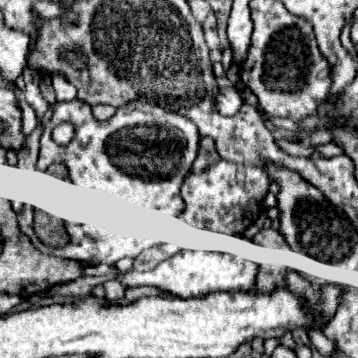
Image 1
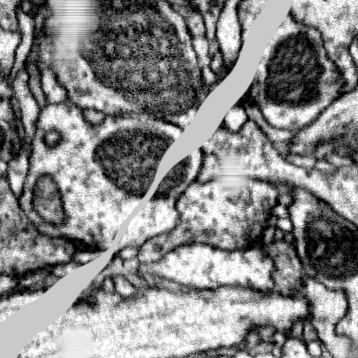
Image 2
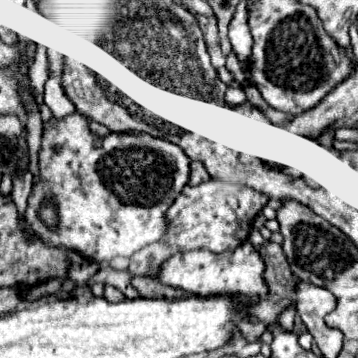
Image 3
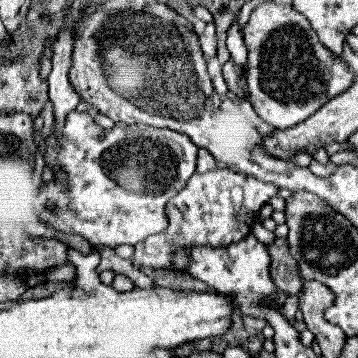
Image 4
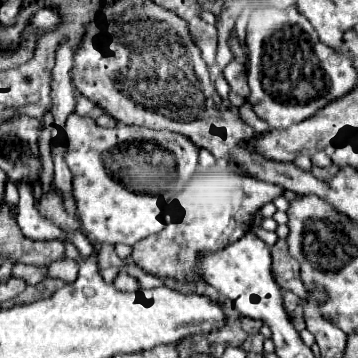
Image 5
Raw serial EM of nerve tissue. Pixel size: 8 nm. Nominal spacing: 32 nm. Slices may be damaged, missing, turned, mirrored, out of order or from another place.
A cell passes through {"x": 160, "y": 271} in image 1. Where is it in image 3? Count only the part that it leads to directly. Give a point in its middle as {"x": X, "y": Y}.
{"x": 241, "y": 273}

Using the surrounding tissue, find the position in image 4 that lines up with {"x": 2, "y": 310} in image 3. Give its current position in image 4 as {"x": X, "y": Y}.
{"x": 7, "y": 301}

